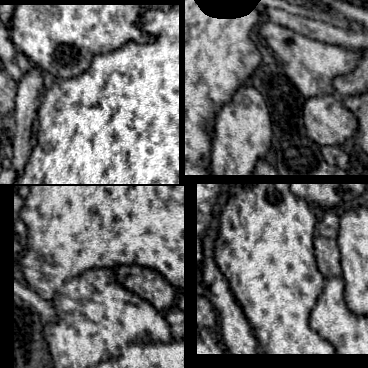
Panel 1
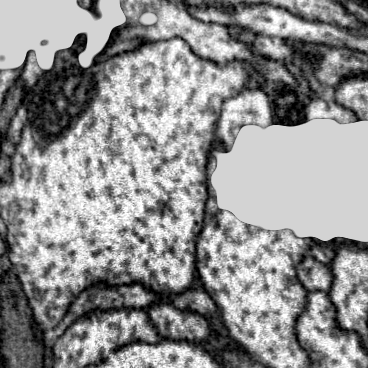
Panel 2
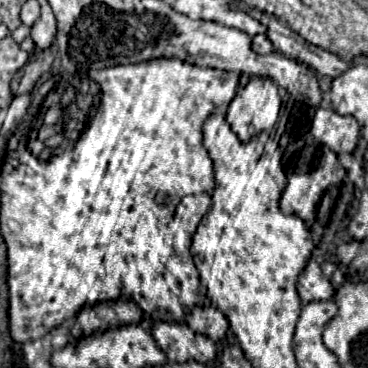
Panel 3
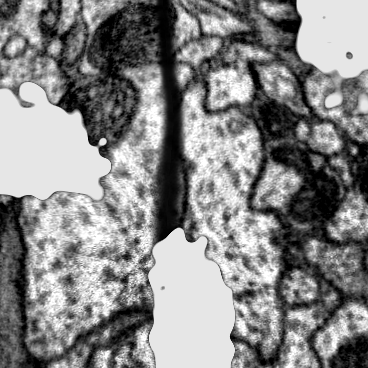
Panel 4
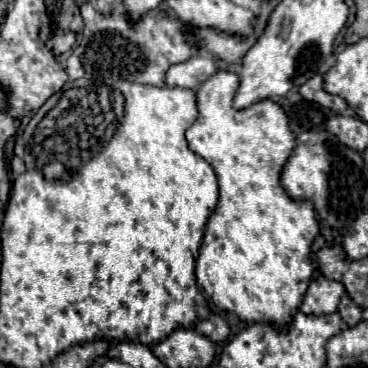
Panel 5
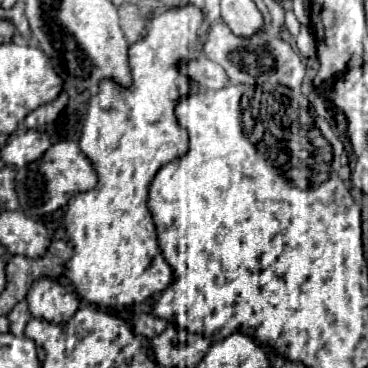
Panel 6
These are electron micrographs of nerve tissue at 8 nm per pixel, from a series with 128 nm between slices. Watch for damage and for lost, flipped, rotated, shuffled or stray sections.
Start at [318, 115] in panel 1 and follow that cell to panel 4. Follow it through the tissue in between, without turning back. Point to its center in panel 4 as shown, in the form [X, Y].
[322, 137]

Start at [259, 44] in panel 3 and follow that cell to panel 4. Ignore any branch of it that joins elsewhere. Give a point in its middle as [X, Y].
[208, 48]

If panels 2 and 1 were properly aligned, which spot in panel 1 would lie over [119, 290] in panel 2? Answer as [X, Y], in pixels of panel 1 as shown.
[131, 293]

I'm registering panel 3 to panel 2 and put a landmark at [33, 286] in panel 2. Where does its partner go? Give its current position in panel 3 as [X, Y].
[22, 278]

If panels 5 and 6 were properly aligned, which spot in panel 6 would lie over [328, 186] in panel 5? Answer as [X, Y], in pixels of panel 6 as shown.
[52, 189]

